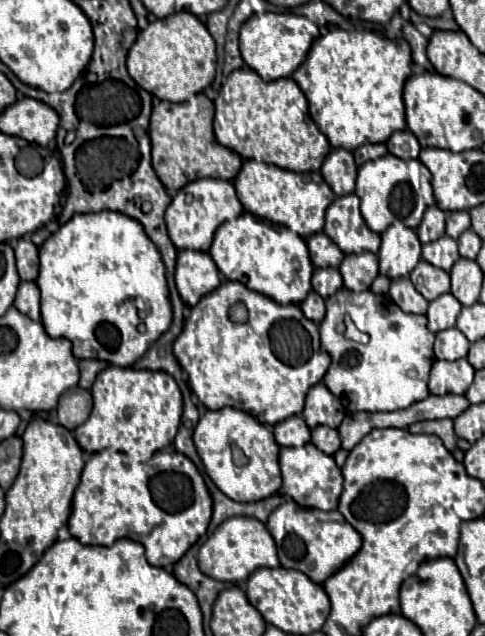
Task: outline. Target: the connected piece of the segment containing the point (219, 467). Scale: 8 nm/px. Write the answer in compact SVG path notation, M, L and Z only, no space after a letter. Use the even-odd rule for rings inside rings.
M222 407L218 411L206 411L194 429L194 445L208 477L224 495L234 501L260 501L274 495L282 485L282 475L278 467L280 445L276 443L276 439L272 439L272 429L240 409ZM232 443L244 449L246 457L250 459L246 467L236 467L232 463Z

